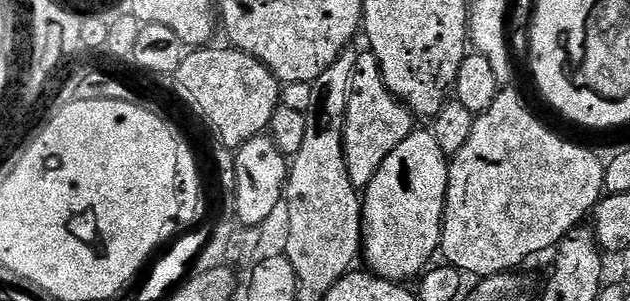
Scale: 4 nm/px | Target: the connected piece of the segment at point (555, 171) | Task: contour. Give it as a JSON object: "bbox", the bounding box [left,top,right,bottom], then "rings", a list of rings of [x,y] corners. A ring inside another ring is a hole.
{"bbox":[441,89,605,277],"rings":[[[512,89],[500,90],[499,96],[489,105],[489,109],[476,118],[473,125],[473,134],[469,141],[450,160],[447,172],[449,173],[449,185],[447,186],[447,200],[443,210],[443,238],[441,240],[441,255],[446,262],[456,270],[462,272],[464,276],[475,275],[474,277],[486,277],[488,275],[501,275],[514,272],[519,269],[526,259],[531,259],[534,255],[539,255],[542,251],[549,252],[559,246],[564,238],[571,231],[580,226],[579,222],[583,218],[590,216],[595,208],[599,206],[600,199],[604,198],[605,188],[603,186],[603,173],[605,170],[604,160],[598,159],[587,147],[578,147],[575,143],[570,143],[567,139],[562,139],[559,135],[554,135],[529,108],[523,104],[523,99]]]}

